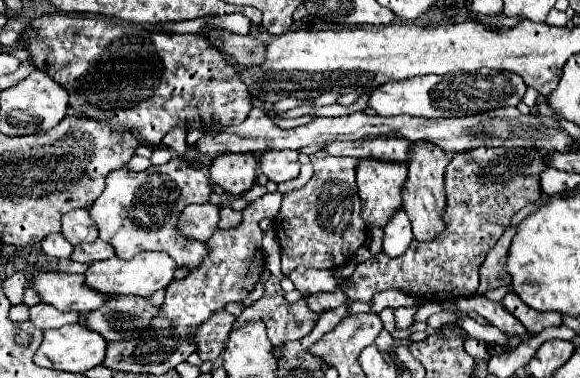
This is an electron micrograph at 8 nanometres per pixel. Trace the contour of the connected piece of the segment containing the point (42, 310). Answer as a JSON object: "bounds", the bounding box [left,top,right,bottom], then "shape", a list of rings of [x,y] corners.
{"bounds":[29,303,79,331],"shape":[[[37,303],[35,307],[29,309],[29,321],[41,329],[41,331],[47,331],[47,329],[59,329],[63,327],[65,323],[79,323],[79,313],[61,313],[49,305],[41,305]]]}

